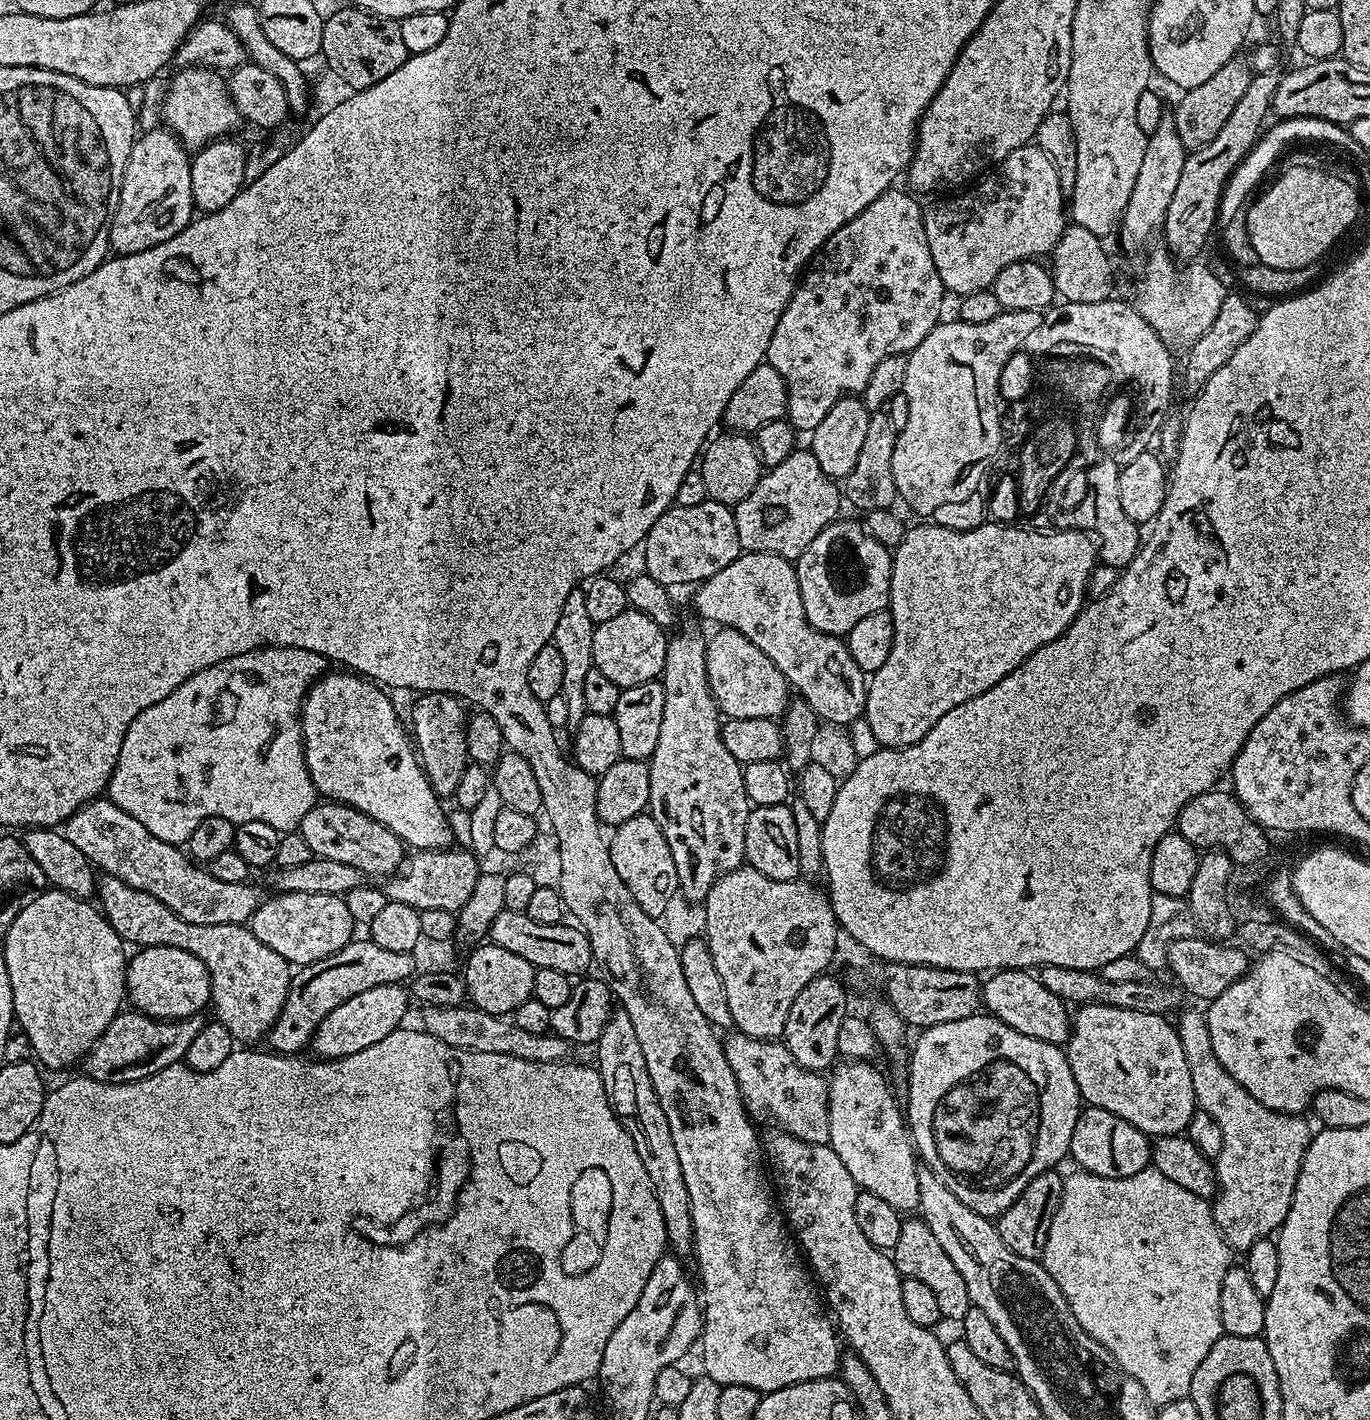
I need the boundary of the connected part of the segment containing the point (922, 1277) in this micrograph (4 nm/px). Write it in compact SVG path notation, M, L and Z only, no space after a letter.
M908 1218L903 1221L898 1242L894 1242L890 1255L903 1279L918 1278L918 1282L923 1282L938 1297L938 1310L945 1321L959 1322L964 1319L966 1310L973 1308L970 1290L966 1290L966 1281L962 1279L962 1274L958 1274L954 1262L950 1262L946 1250L942 1250L938 1238L934 1238L934 1233L924 1220Z

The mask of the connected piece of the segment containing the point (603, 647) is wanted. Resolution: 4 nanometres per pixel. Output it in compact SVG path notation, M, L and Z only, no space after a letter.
M629 606L622 614L596 625L592 667L602 670L602 674L606 674L606 678L610 678L610 682L622 690L630 686L642 686L642 682L650 682L663 673L667 649L665 629L660 628L654 618Z

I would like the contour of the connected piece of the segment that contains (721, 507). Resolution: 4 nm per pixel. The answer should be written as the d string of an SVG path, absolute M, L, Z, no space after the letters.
M709 499L698 506L670 507L658 522L654 522L654 526L650 526L642 551L643 571L654 578L654 582L662 582L666 586L699 586L703 580L714 578L718 570L726 570L730 562L742 555L735 511L727 504Z

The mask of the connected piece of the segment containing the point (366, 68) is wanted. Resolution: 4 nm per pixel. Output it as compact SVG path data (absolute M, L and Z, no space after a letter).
M345 6L337 12L327 13L322 26L320 51L326 56L329 66L350 85L359 90L382 82L386 74L394 74L402 62L406 62L410 53L406 50L399 20L378 18L361 8Z

